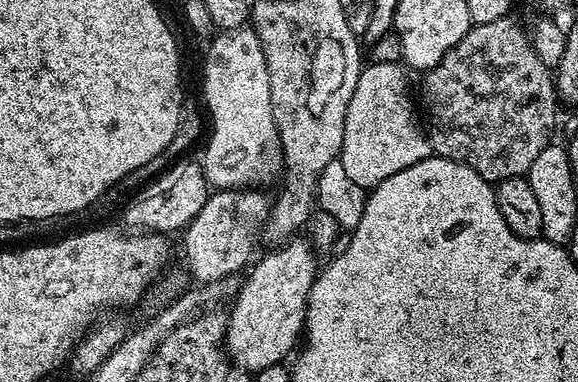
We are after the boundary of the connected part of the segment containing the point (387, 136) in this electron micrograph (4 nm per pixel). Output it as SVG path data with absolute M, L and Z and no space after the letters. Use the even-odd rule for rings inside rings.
M370 62L362 66L355 93L351 93L339 158L347 176L363 188L378 187L387 181L387 177L395 177L395 173L411 169L411 165L430 158L429 136L422 124L417 124L419 115L415 110L415 99L409 96L409 83L404 73L400 62Z

